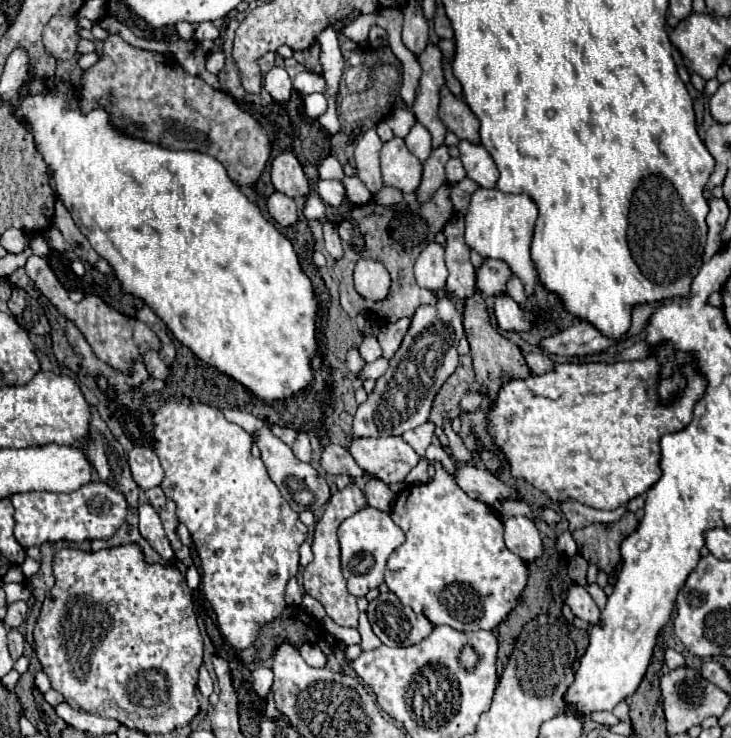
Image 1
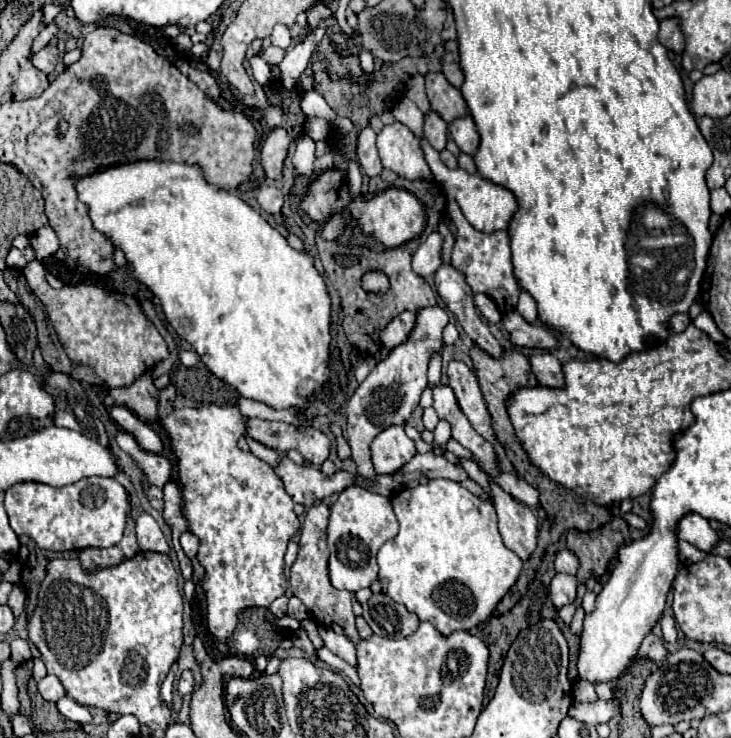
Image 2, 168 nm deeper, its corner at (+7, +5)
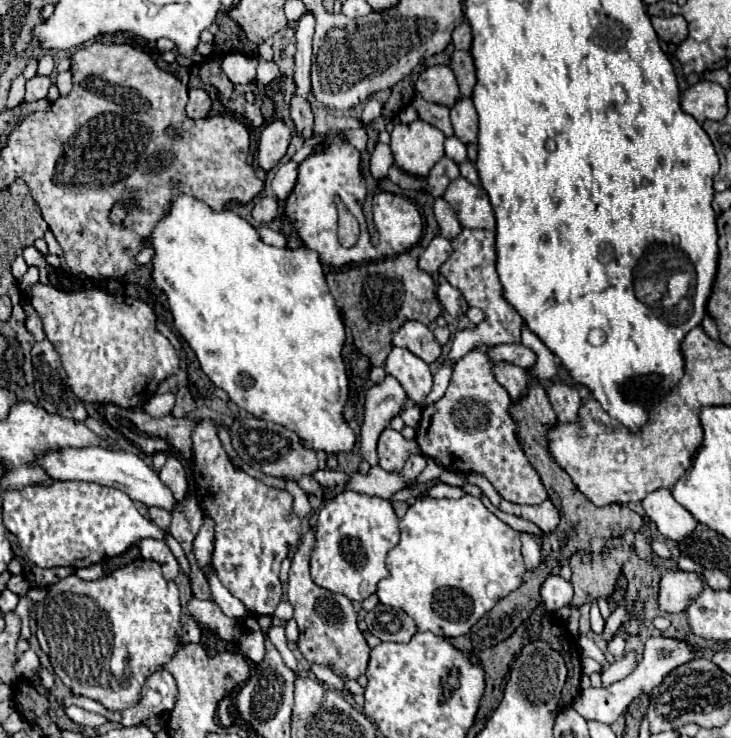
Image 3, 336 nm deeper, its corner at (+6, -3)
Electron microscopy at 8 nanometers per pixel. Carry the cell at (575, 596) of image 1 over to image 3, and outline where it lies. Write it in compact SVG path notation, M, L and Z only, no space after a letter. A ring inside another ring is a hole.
M550 574L546 578L546 582L542 584L542 588L540 588L540 596L542 596L544 604L546 604L546 610L556 612L556 610L572 604L574 590L572 590L572 584L568 580Z

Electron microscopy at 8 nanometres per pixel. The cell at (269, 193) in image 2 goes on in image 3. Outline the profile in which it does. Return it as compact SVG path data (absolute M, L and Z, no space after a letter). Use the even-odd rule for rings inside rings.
M256 198L254 202L254 210L252 210L252 218L258 222L258 224L268 224L276 218L278 214L278 202L274 198Z

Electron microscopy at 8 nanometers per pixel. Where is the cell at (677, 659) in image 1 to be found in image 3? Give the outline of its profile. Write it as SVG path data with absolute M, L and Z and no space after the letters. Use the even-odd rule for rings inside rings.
M630 650L628 654L624 654L620 660L616 660L614 664L610 664L608 670L602 672L602 686L610 686L616 680L624 680L628 674L634 672L638 660L636 660L636 652Z

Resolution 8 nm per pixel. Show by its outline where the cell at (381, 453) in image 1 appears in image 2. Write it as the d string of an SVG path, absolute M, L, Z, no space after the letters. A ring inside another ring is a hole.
M389 426L371 442L371 454L375 472L391 474L407 464L417 450L415 442L403 432L403 426Z

